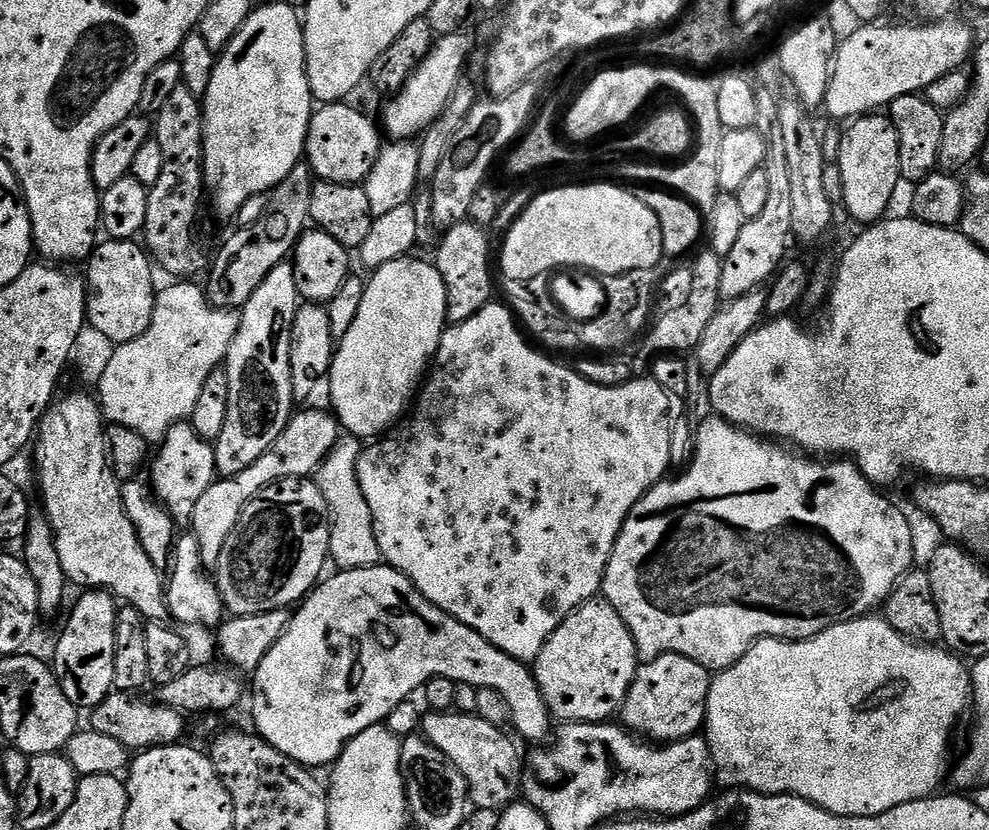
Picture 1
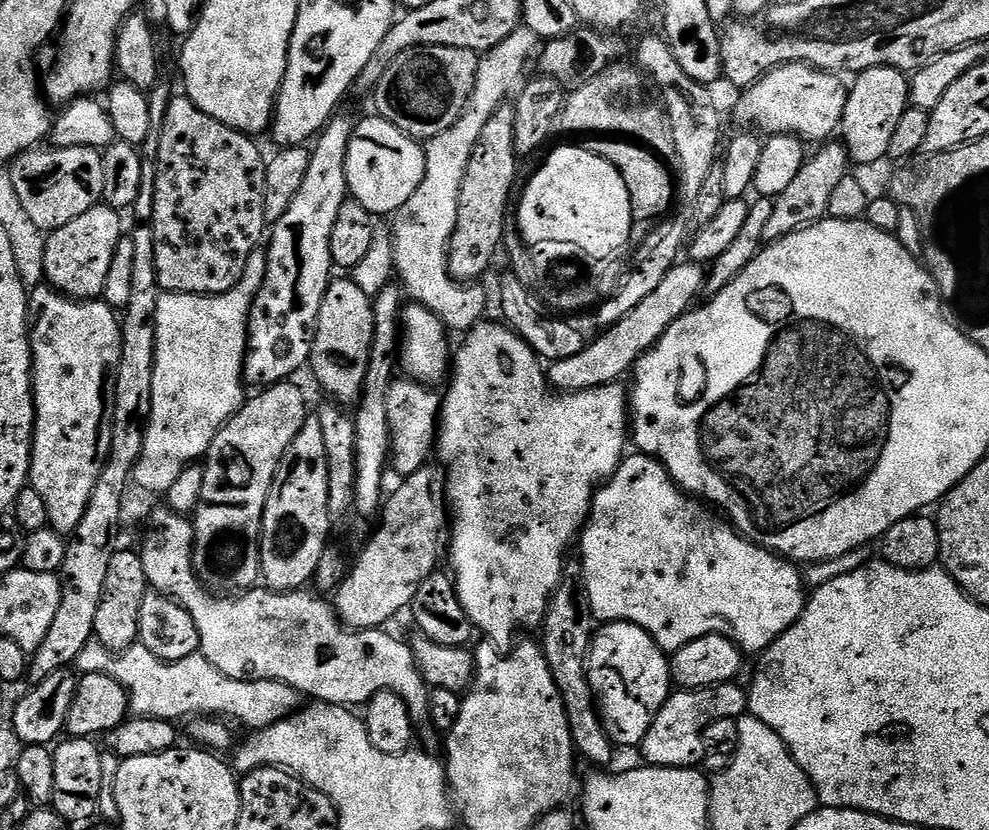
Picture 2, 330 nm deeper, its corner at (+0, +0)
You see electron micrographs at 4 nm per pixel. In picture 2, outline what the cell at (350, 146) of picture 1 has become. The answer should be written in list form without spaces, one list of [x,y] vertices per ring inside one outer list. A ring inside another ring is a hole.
[[[371,114],[352,129],[350,146],[346,150],[346,182],[351,199],[362,202],[373,217],[391,217],[410,202],[410,194],[418,190],[426,170],[426,158],[421,141],[398,130],[378,114]]]

